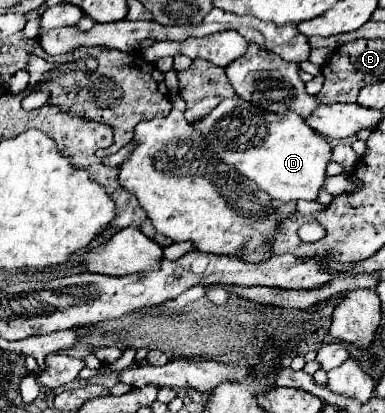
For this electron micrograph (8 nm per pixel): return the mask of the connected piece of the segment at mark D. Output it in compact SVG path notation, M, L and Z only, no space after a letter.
M237 97L237 99L221 101L203 119L193 121L191 127L201 131L207 143L215 145L217 155L225 165L235 169L245 179L255 181L261 191L271 195L271 199L279 199L279 201L299 201L299 199L315 201L317 199L317 191L323 187L323 181L325 181L325 167L331 157L331 145L317 131L311 131L311 127L307 127L307 123L299 115L287 113L285 117L281 117L269 111L261 111Z

